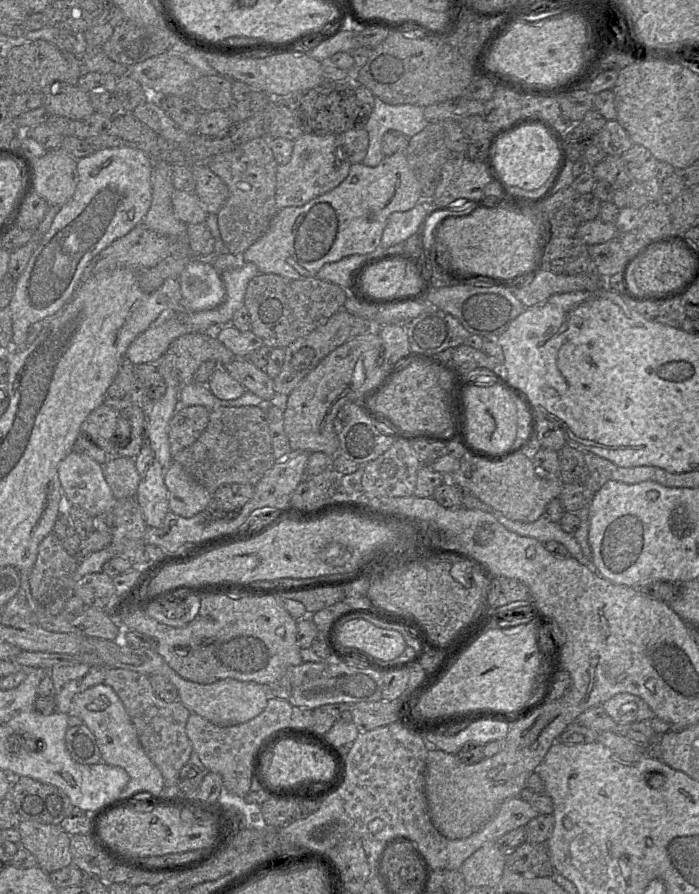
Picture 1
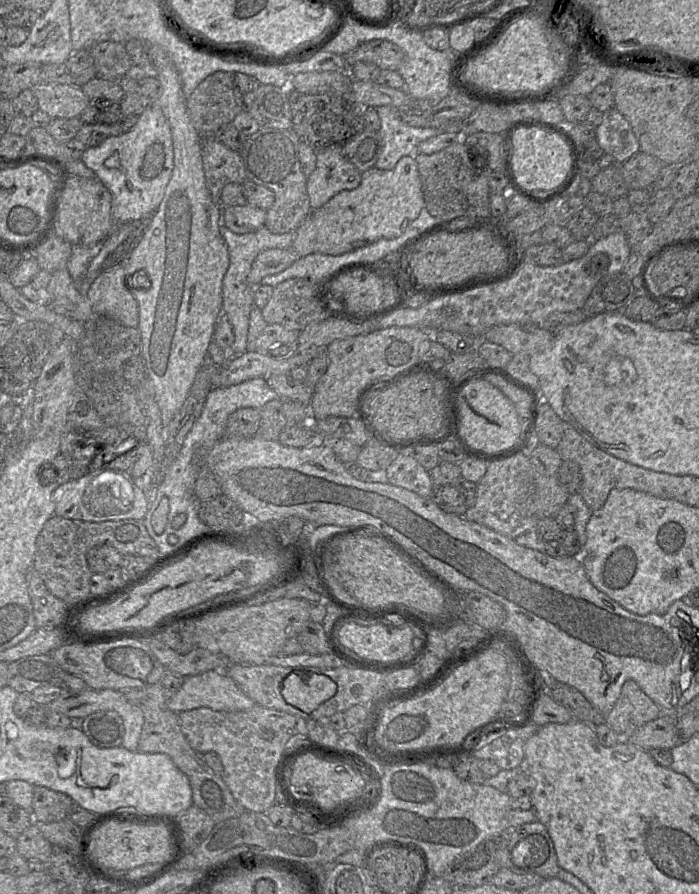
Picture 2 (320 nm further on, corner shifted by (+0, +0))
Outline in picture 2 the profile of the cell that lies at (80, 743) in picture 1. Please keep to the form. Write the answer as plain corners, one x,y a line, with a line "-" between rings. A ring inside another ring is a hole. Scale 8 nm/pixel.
101,710
86,716
81,730
98,747
111,748
122,745
123,720
113,710

